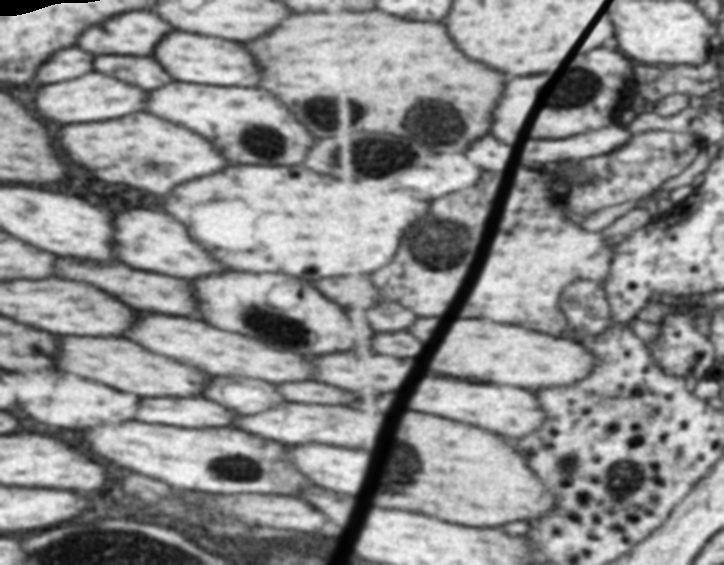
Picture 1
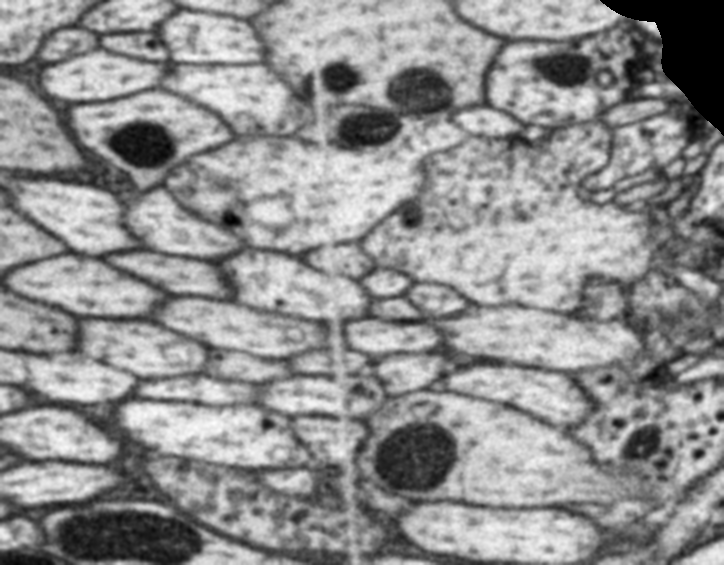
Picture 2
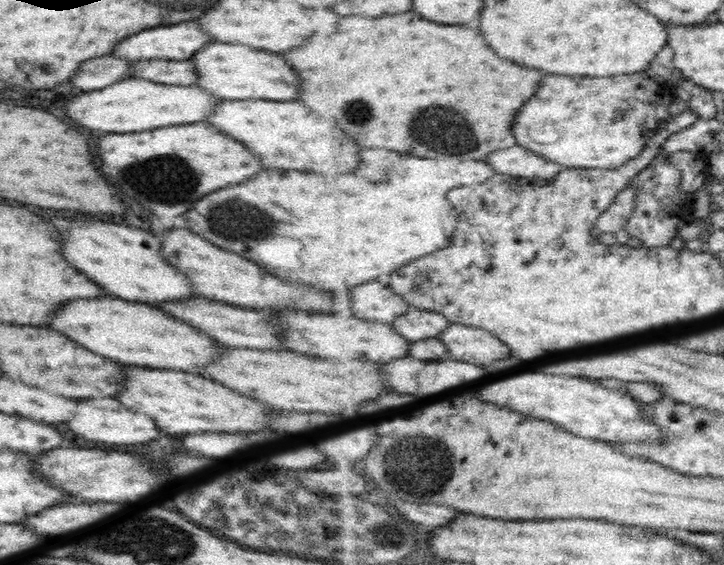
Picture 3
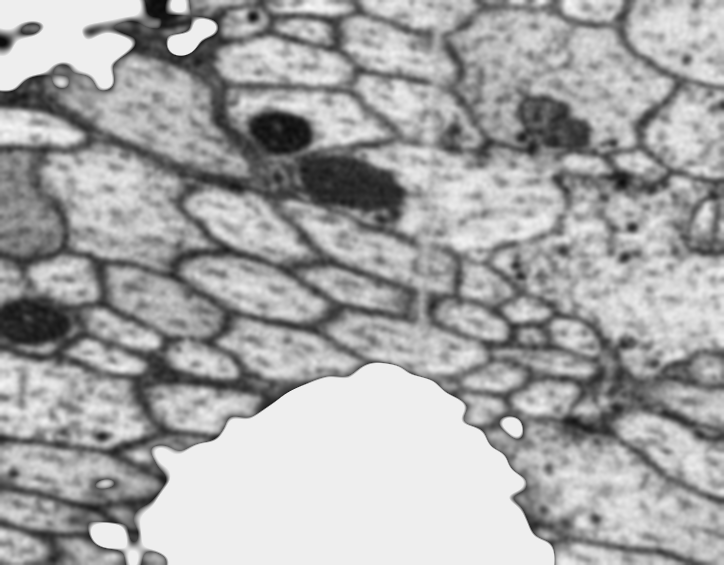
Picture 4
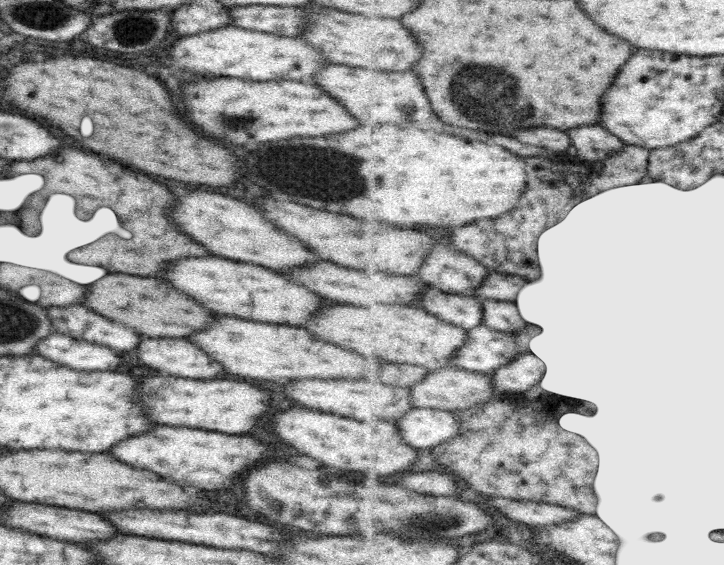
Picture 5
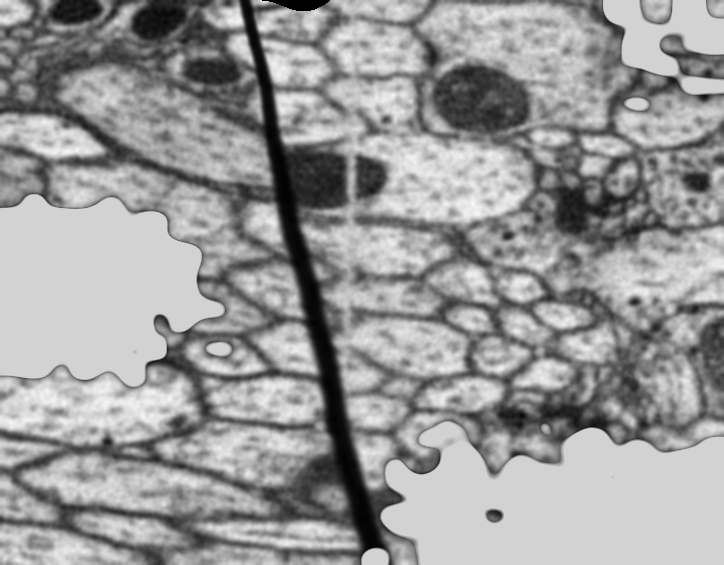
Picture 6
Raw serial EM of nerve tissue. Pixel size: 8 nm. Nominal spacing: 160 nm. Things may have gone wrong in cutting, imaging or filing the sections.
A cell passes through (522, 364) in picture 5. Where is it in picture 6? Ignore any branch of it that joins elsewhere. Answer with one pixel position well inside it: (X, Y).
(550, 374)

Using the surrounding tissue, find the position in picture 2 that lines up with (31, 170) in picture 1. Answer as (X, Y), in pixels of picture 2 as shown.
(14, 150)

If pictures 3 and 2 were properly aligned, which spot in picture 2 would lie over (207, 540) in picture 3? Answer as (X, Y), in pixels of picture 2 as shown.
(214, 540)

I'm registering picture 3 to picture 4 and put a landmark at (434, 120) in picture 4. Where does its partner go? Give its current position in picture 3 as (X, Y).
(331, 145)

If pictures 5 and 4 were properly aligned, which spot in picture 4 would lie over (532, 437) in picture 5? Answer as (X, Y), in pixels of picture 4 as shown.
(575, 464)

